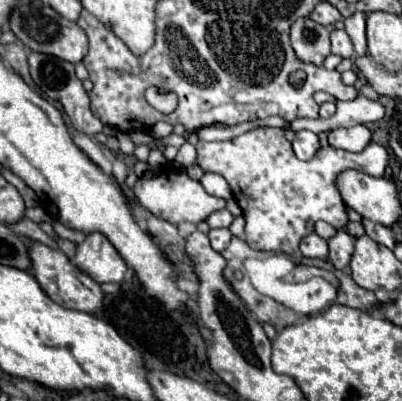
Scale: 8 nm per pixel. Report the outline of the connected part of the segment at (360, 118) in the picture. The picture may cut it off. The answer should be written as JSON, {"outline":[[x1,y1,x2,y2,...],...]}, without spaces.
{"outline":[[359,95,353,101,339,101,339,109,329,119,295,119,291,121,293,131,309,129,313,133,333,131,337,127,353,127,353,125,369,125,377,123,385,117,385,107,377,101]]}

